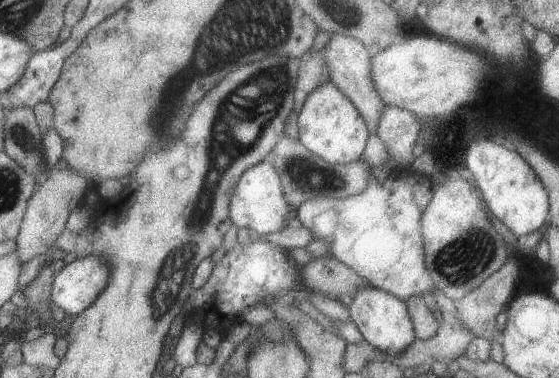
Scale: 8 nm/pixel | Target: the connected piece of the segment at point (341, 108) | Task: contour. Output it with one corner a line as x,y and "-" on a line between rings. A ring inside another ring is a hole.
332,80
323,83
308,97
301,111
301,140
331,164
349,164
364,159
371,127
352,98

